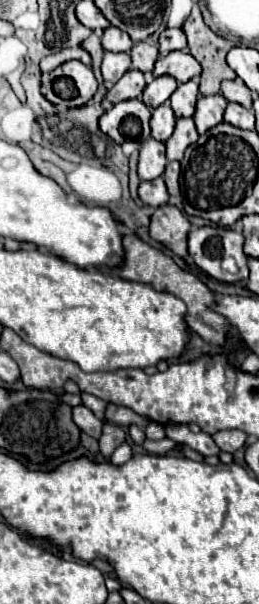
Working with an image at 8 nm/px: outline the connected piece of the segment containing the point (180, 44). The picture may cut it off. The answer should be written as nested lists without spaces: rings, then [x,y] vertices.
[[[166,28],[162,34],[160,34],[160,56],[166,56],[168,52],[174,52],[174,50],[184,50],[186,48],[186,36],[182,30],[178,28]]]

